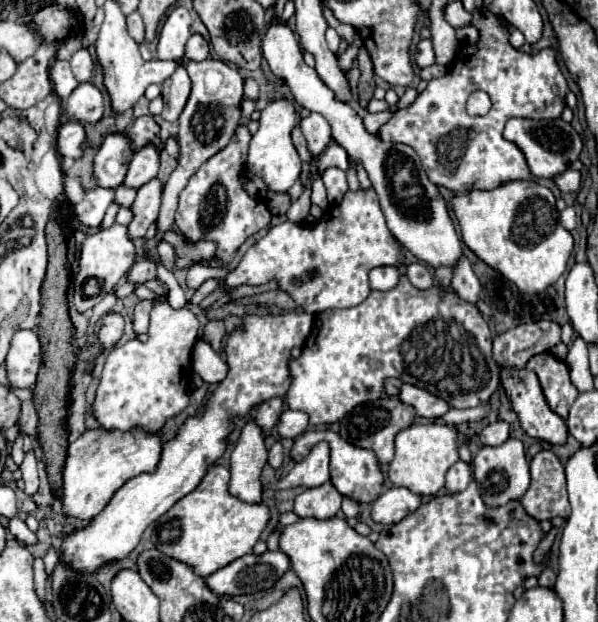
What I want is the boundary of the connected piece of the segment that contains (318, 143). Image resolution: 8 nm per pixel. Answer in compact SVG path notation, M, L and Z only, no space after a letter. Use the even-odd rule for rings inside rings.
M312 112L308 118L300 120L300 130L308 142L308 152L314 156L312 160L316 160L320 156L320 152L330 144L332 140L332 132L330 132L330 124L326 122L326 118L322 114Z

